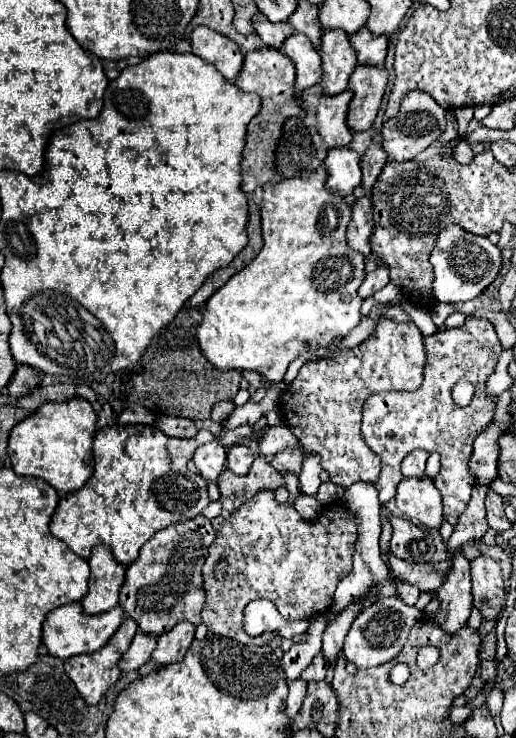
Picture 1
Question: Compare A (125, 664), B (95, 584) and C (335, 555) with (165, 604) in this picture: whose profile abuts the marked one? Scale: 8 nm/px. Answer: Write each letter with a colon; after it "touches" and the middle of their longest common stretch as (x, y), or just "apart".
A: touches (146, 633)
B: touches (121, 585)
C: touches (202, 577)

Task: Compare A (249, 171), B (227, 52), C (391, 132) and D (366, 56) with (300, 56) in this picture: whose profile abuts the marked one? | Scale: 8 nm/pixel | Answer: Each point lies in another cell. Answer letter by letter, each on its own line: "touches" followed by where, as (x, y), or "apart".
A: touches (293, 68)
B: apart
C: apart
D: apart

